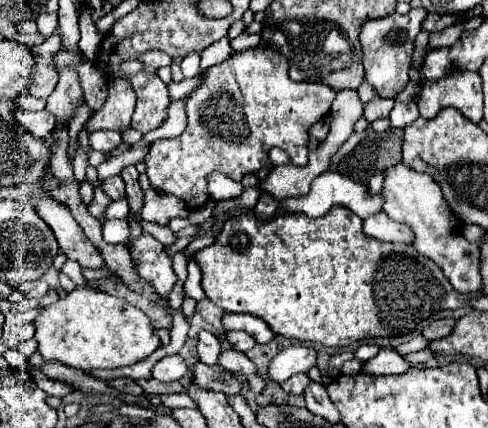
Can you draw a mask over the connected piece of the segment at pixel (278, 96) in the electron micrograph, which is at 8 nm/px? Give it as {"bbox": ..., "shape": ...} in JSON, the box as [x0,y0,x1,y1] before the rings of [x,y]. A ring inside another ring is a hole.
{"bbox":[145,46,337,210],"shape":[[[257,46],[245,52],[235,52],[229,60],[203,70],[201,86],[197,86],[191,94],[187,94],[185,132],[177,138],[157,140],[151,144],[149,154],[145,156],[151,188],[163,194],[173,194],[179,200],[183,200],[191,210],[195,210],[209,200],[205,176],[213,170],[219,170],[227,174],[229,178],[233,178],[235,182],[241,182],[241,178],[247,172],[259,172],[261,168],[271,166],[269,150],[275,146],[285,150],[293,164],[305,166],[307,154],[309,154],[309,148],[307,148],[309,130],[315,122],[319,122],[323,116],[329,114],[335,96],[337,92],[329,88],[327,84],[293,82],[289,78],[289,64],[285,62],[283,54],[279,54],[273,48]]]}

